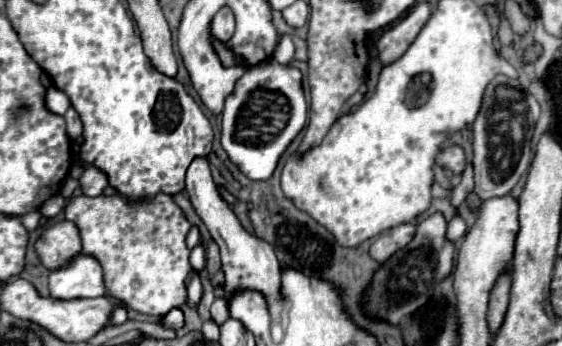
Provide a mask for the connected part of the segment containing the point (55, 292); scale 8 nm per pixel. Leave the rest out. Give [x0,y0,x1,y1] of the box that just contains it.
[49,253,105,299]

